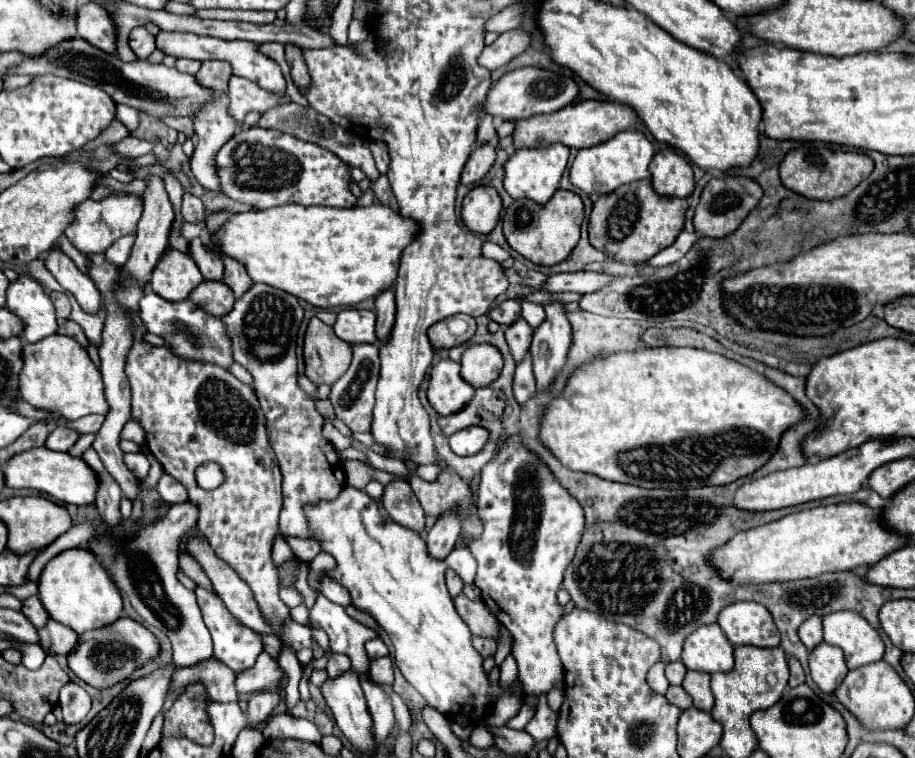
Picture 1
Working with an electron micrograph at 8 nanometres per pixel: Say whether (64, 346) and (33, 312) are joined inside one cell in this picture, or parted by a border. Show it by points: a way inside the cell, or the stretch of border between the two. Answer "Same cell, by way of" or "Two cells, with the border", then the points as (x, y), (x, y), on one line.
Two cells, with the border (24, 342), (27, 342), (28, 344), (35, 344), (45, 339), (45, 337), (50, 337), (51, 335), (57, 334)

